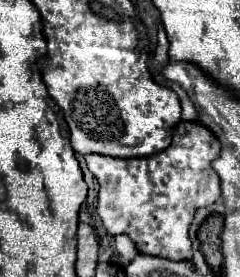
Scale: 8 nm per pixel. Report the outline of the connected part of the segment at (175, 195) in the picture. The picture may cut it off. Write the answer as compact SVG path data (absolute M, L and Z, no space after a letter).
M185 122L183 132L175 128L175 138L169 148L159 154L143 156L143 158L111 158L101 154L87 154L85 162L91 174L99 180L99 198L97 198L97 212L103 220L103 226L109 234L127 234L141 254L161 256L169 260L189 260L191 258L191 240L187 236L189 224L197 208L213 204L221 190L219 190L219 176L211 168L211 160L219 156L219 140L217 136L199 122Z

